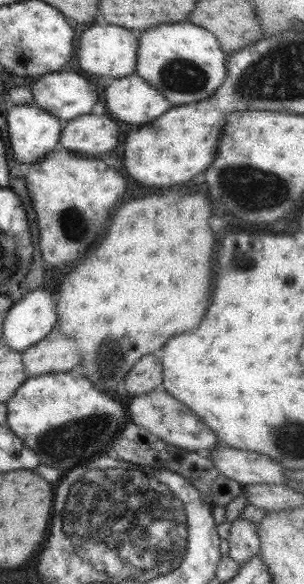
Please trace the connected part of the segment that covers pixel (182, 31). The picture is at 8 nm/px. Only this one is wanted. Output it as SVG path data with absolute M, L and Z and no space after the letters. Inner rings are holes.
M190 21L164 23L145 28L137 34L135 73L171 106L206 100L226 76L225 53L211 32Z

